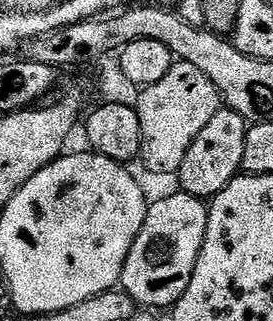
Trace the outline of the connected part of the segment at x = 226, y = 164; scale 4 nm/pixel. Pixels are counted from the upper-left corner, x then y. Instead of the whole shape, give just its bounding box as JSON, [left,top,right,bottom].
[177,106,249,202]

